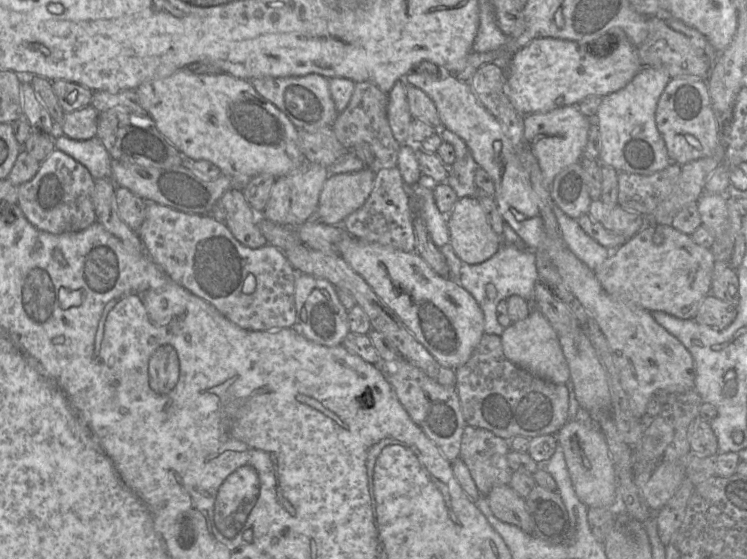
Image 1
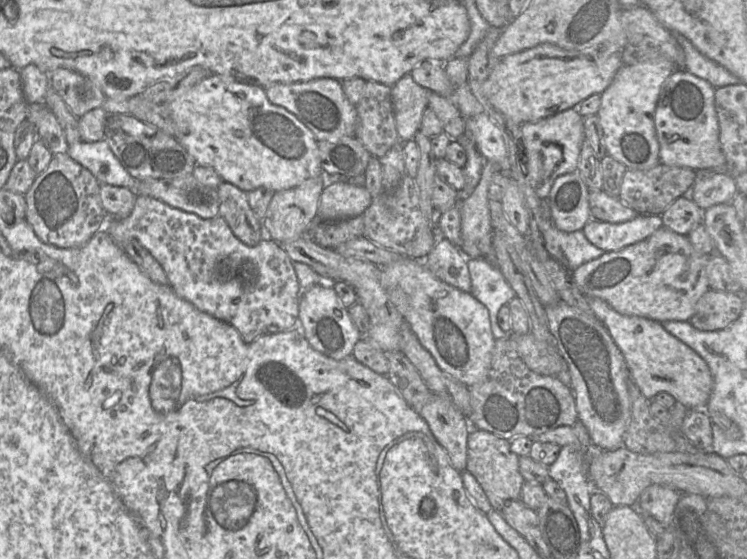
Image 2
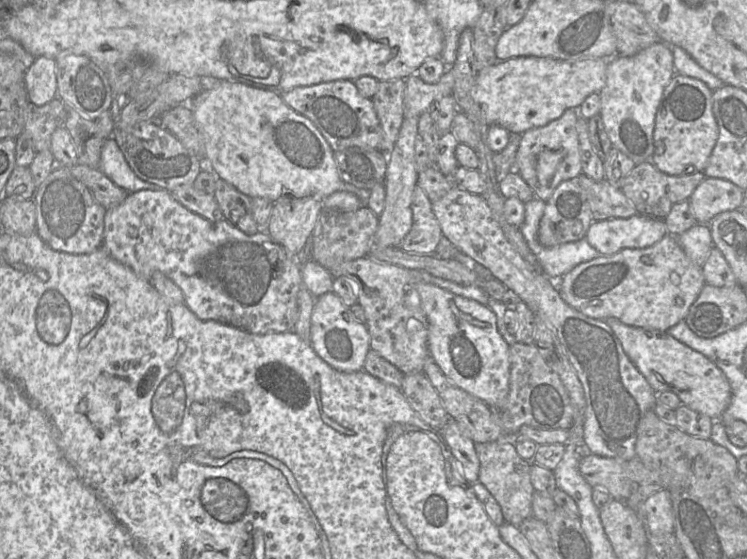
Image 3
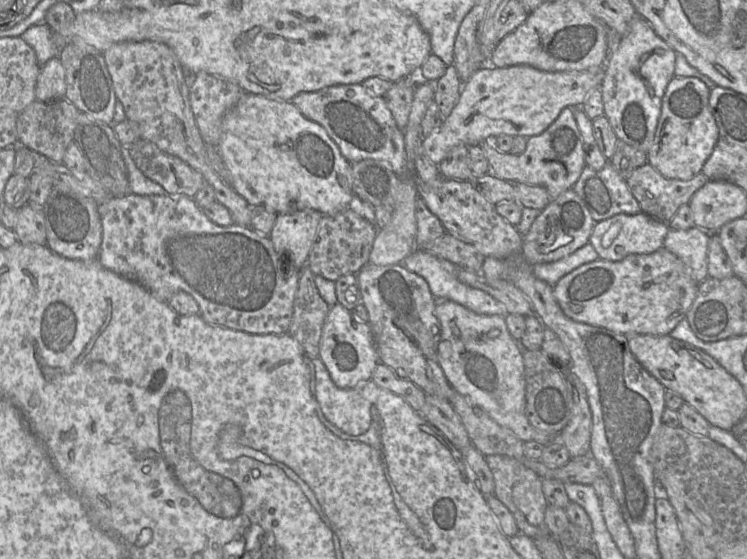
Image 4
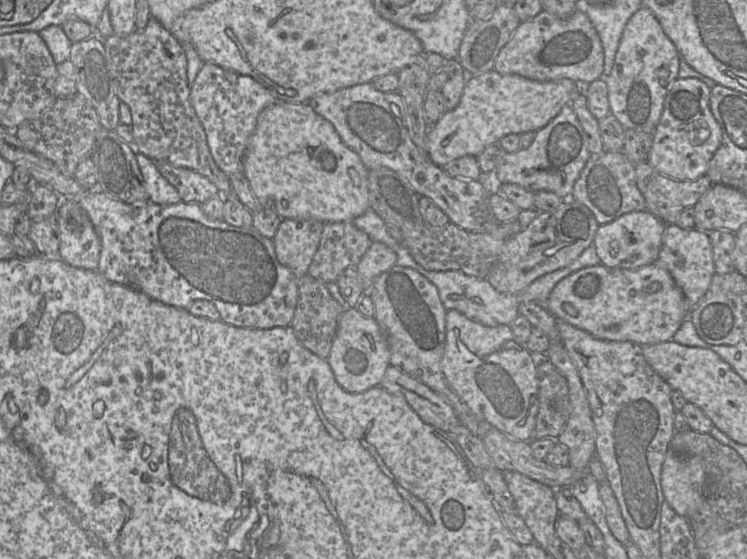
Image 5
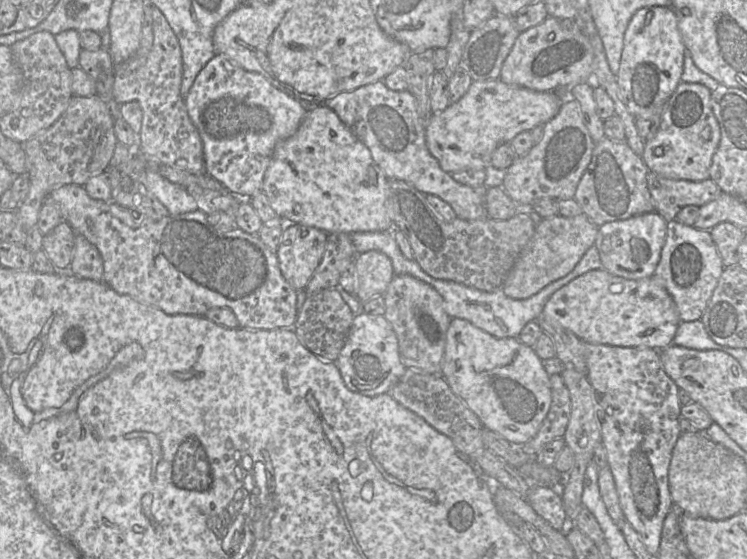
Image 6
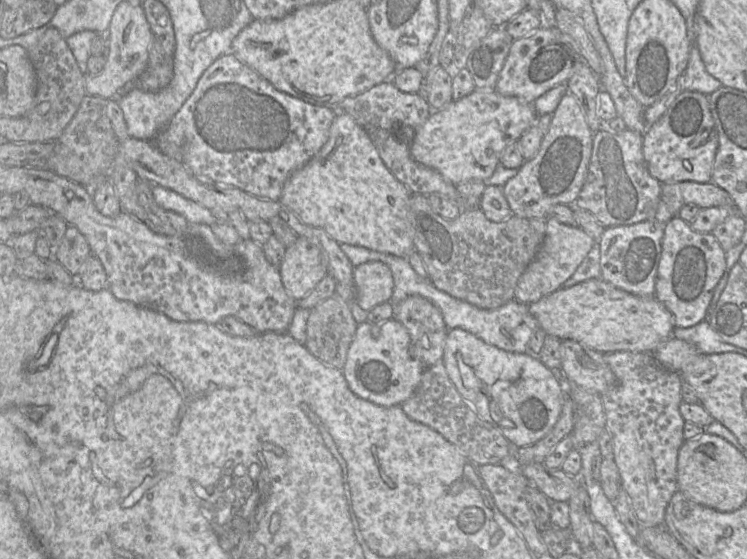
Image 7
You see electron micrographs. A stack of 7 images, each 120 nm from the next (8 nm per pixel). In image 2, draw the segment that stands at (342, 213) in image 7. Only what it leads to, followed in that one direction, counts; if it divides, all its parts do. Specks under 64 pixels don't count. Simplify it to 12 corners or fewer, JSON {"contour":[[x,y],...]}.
{"contour":[[210,74],[167,105],[196,164],[246,193],[323,173],[261,86]]}

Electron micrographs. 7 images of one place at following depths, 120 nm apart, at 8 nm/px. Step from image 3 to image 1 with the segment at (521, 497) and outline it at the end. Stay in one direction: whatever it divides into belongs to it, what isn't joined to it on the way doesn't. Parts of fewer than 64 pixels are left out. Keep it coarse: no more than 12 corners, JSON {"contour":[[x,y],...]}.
{"contour":[[466,425],[460,455],[480,496],[509,485],[510,442]]}

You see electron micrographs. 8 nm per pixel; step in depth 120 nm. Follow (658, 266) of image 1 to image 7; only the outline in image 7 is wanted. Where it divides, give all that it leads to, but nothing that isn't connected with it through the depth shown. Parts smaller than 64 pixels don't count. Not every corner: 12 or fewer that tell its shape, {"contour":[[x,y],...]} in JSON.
{"contour":[[602,278],[529,304],[547,335],[650,352],[675,328],[655,297]]}

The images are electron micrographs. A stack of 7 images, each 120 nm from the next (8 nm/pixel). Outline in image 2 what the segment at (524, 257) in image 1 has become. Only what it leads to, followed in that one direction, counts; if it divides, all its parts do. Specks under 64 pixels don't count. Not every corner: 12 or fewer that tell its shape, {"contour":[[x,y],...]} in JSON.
{"contour":[[468,259],[471,294],[490,315],[495,339],[509,338],[497,321],[516,296],[500,268]]}

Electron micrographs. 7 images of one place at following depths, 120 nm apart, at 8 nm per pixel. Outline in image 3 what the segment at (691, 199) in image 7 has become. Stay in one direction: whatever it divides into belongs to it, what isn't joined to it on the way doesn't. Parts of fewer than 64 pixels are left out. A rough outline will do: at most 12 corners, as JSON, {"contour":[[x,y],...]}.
{"contour":[[634,166],[621,191],[636,214],[665,219],[689,200],[703,172],[661,172]]}

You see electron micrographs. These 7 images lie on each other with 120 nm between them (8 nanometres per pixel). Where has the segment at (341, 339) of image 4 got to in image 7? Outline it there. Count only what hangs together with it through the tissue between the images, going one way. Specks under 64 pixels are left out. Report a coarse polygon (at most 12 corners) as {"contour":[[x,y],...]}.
{"contour":[[394,318],[358,324],[342,370],[357,396],[401,405],[425,370]]}

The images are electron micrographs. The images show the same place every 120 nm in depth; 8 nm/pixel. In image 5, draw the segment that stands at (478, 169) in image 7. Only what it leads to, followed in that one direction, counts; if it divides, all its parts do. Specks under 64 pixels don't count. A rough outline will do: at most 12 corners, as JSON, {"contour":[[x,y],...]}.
{"contour":[[494,69],[429,127],[444,167],[506,135],[537,132],[580,83]]}

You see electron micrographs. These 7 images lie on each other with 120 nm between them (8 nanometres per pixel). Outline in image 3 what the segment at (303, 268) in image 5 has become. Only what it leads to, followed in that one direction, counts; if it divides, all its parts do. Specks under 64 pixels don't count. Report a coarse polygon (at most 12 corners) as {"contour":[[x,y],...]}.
{"contour":[[282,196],[268,234],[298,256],[310,243],[323,200]]}

